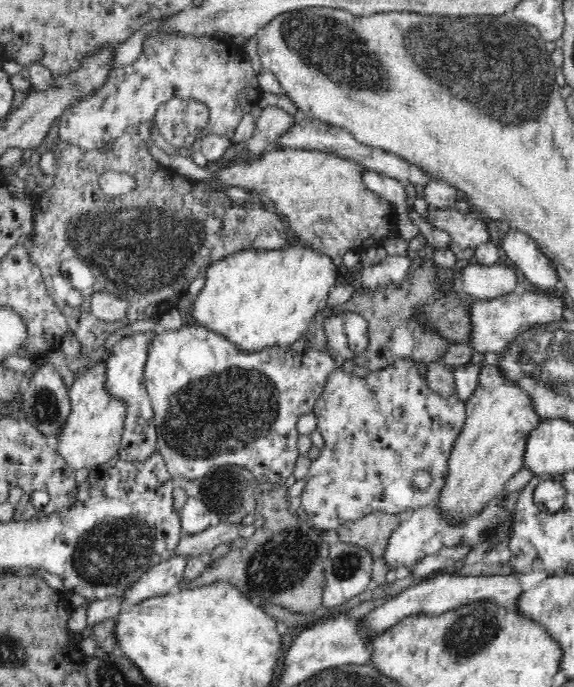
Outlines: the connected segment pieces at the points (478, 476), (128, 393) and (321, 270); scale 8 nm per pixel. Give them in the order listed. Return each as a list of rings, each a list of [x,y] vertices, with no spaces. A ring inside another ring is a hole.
[[[497,363],[482,364],[476,390],[470,400],[465,402],[465,407],[466,426],[462,428],[462,434],[458,436],[457,444],[452,450],[446,470],[446,488],[440,492],[437,503],[444,511],[450,511],[456,519],[477,513],[491,498],[504,490],[507,480],[523,467],[530,432],[536,430],[542,421],[538,411],[534,409],[530,394],[516,385],[514,379],[502,374]]]
[[[160,330],[152,332],[135,333],[134,335],[126,335],[116,341],[110,352],[108,352],[108,389],[112,395],[122,397],[128,403],[128,416],[126,416],[126,428],[124,428],[124,436],[122,436],[122,443],[118,455],[126,461],[132,459],[143,459],[147,457],[152,451],[156,450],[157,432],[156,425],[153,419],[153,410],[149,397],[147,396],[146,375],[144,368],[148,360],[148,352],[150,346],[156,338],[156,334]]]
[[[301,242],[300,244],[287,244],[284,247],[277,249],[246,249],[240,252],[231,254],[229,257],[222,258],[218,262],[214,262],[206,270],[205,286],[200,290],[197,299],[195,300],[194,311],[186,319],[193,322],[212,327],[214,331],[222,335],[226,335],[232,343],[236,343],[240,349],[251,351],[260,347],[269,347],[278,343],[278,345],[289,345],[291,342],[304,338],[305,332],[308,330],[309,324],[313,321],[314,315],[319,312],[320,307],[329,298],[330,290],[341,281],[339,276],[338,265],[334,263],[334,259],[330,255],[326,255],[324,251]]]

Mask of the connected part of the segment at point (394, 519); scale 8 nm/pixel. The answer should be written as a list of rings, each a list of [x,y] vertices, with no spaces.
[[[376,511],[356,521],[342,523],[337,528],[338,538],[368,547],[374,558],[378,559],[386,552],[390,537],[404,519],[406,516],[403,514]]]

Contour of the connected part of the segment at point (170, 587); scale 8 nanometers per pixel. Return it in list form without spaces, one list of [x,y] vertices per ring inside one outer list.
[[[173,555],[168,560],[152,566],[142,574],[142,578],[121,596],[127,604],[138,604],[147,598],[164,596],[180,590],[179,583],[188,564],[188,556]]]

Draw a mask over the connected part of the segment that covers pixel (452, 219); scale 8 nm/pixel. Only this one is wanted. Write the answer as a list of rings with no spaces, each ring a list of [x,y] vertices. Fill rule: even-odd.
[[[430,208],[429,223],[450,235],[449,248],[459,263],[471,262],[472,254],[478,245],[493,240],[493,234],[489,234],[488,226],[475,212],[463,214],[453,208],[444,210]]]

